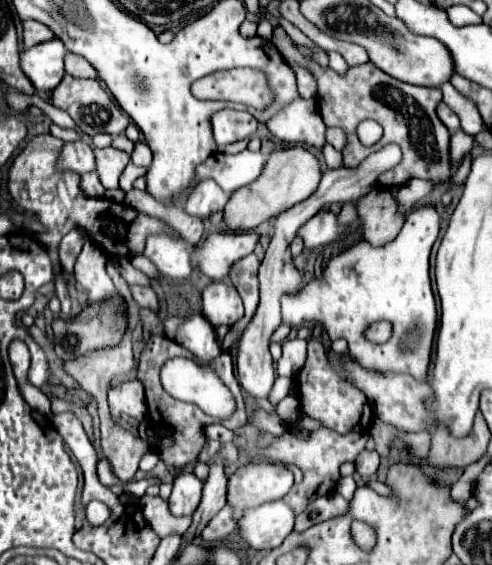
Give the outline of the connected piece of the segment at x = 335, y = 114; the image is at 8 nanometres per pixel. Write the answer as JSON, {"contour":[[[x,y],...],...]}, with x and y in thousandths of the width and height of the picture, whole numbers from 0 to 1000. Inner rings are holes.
{"contour":[[[559,50],[555,74],[571,88],[575,99],[600,106],[608,117],[624,117],[636,135],[644,138],[644,184],[648,198],[657,205],[657,216],[665,223],[689,223],[705,237],[705,258],[697,265],[697,287],[709,297],[726,297],[750,273],[770,269],[783,255],[811,255],[819,269],[815,290],[795,297],[791,304],[778,304],[766,319],[770,329],[807,333],[831,322],[835,315],[860,315],[888,326],[913,322],[921,308],[917,276],[913,276],[913,230],[896,219],[884,191],[896,181],[896,159],[892,156],[864,156],[864,152],[839,152],[827,145],[815,145],[799,135],[787,135],[778,124],[770,124],[762,113],[734,113],[705,124],[701,135],[685,135],[673,120],[652,120],[648,113],[636,113],[632,106],[620,106],[600,78],[587,71],[587,64]],[[734,212],[766,212],[778,223],[778,244],[770,255],[742,262],[734,251],[726,251],[726,219]]]}

